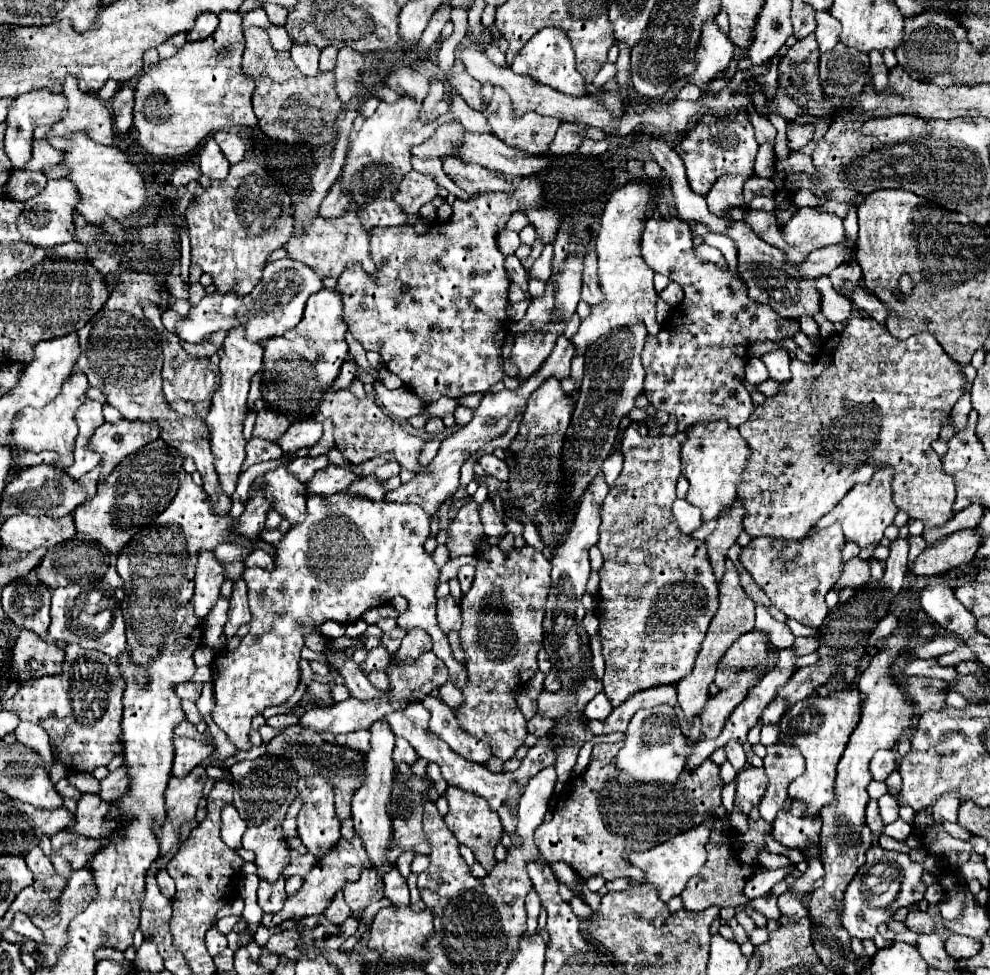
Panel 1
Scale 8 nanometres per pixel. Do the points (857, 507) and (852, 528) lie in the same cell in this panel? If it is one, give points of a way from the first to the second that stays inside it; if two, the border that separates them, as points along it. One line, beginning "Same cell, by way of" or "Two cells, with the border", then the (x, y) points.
Same cell, by way of (854, 518)

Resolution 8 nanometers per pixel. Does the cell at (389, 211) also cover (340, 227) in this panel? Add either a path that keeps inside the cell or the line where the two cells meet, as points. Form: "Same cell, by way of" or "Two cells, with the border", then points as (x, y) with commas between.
Two cells, with the border (355, 207), (357, 218), (359, 218), (359, 220), (361, 221), (361, 224), (364, 226), (364, 229), (366, 231), (369, 231)

